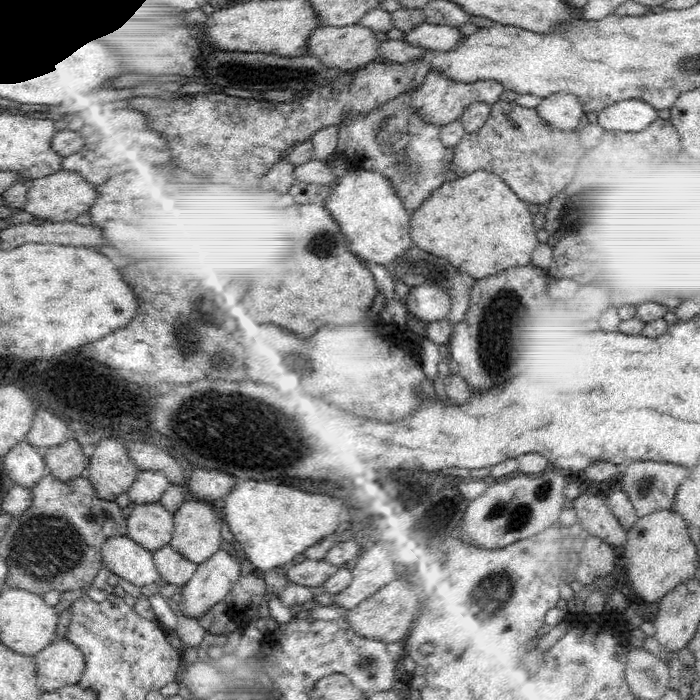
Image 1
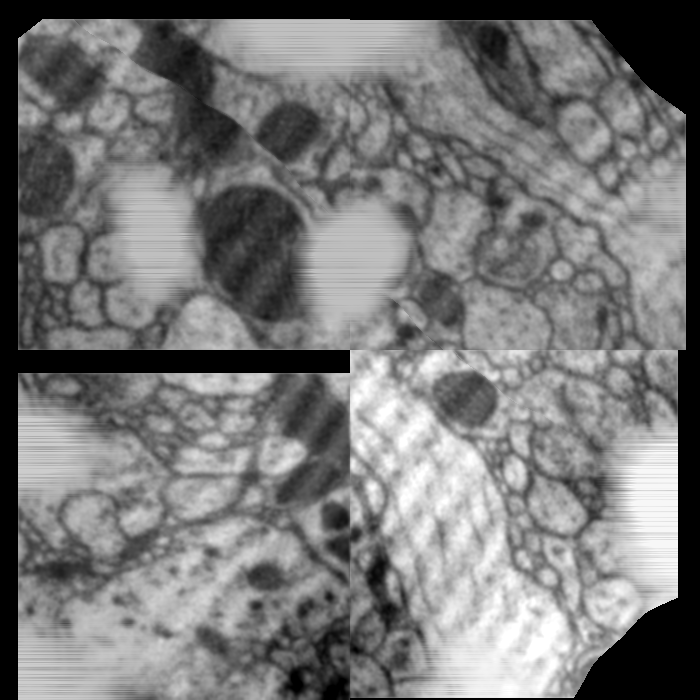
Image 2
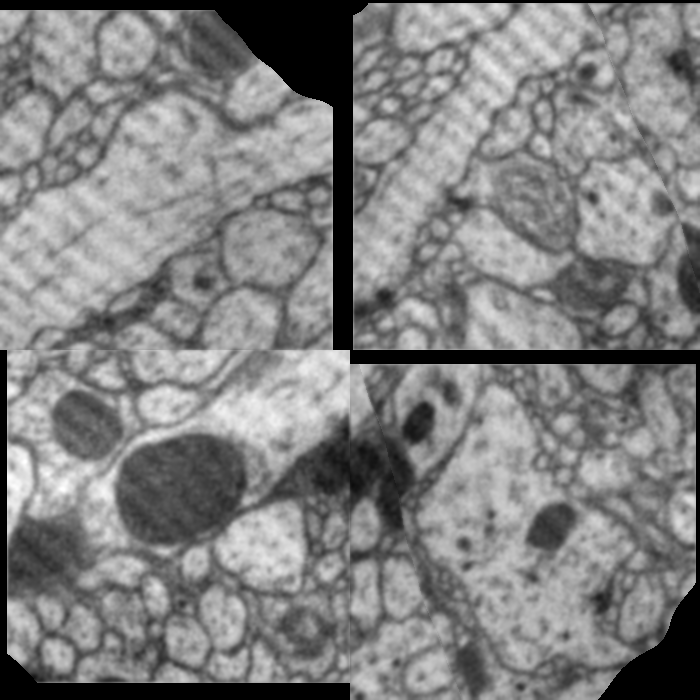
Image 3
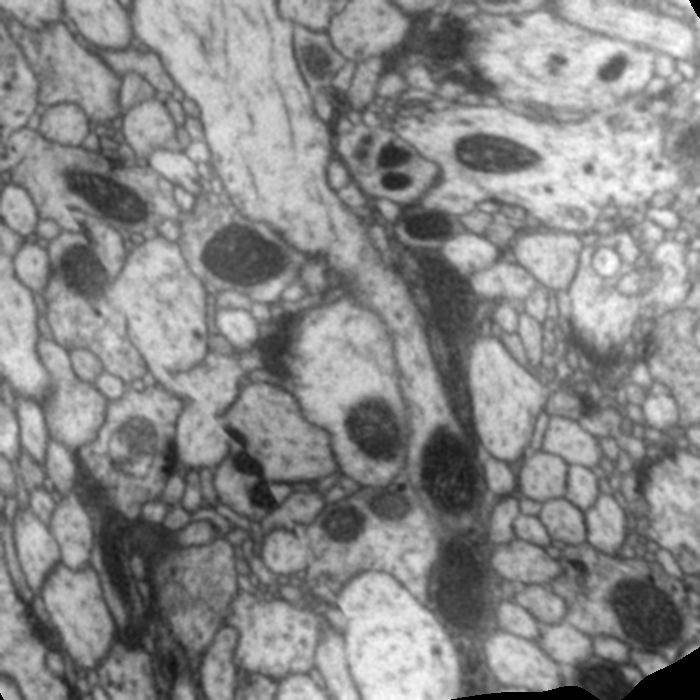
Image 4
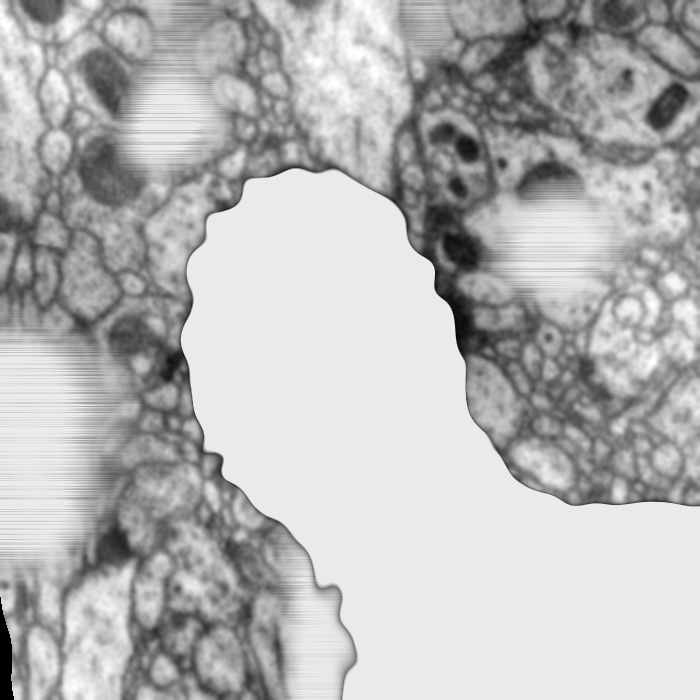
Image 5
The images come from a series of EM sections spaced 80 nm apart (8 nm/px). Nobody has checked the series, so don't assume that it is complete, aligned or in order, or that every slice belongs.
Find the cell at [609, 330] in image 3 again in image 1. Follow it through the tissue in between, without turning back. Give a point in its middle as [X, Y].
[424, 304]

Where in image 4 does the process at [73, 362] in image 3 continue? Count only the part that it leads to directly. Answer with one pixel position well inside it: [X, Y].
[300, 507]

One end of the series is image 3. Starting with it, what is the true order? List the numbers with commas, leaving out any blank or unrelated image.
3, 2, 1, 4, 5

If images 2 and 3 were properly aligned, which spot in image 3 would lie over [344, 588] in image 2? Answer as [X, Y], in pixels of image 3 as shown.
[489, 393]

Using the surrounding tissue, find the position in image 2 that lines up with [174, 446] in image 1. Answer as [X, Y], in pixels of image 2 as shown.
[210, 221]

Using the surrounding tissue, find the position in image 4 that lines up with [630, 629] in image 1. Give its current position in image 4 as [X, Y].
[452, 27]

